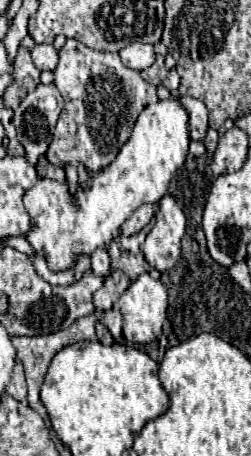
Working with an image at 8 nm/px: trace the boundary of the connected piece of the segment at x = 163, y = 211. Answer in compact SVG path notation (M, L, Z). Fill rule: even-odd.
M164 195L158 203L156 223L146 235L142 253L146 261L160 273L174 267L180 257L180 239L186 229L186 217L182 207L172 195Z

